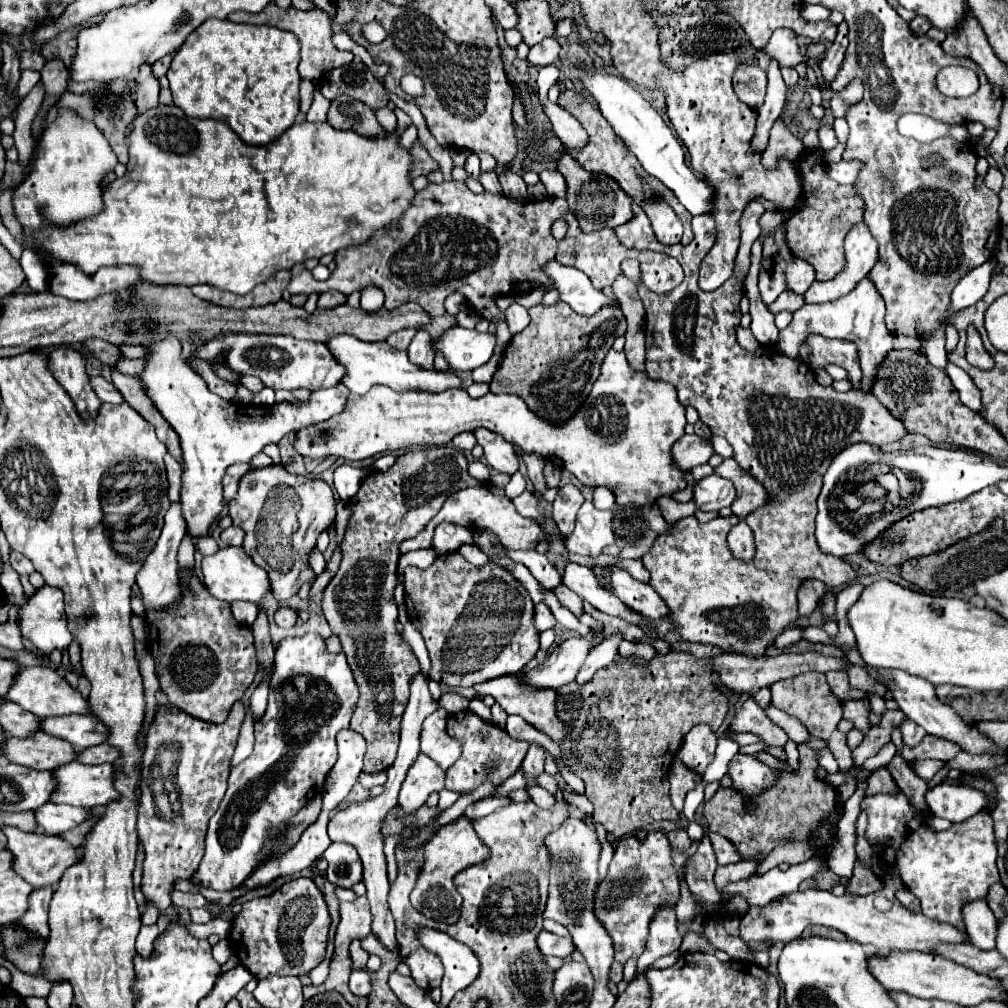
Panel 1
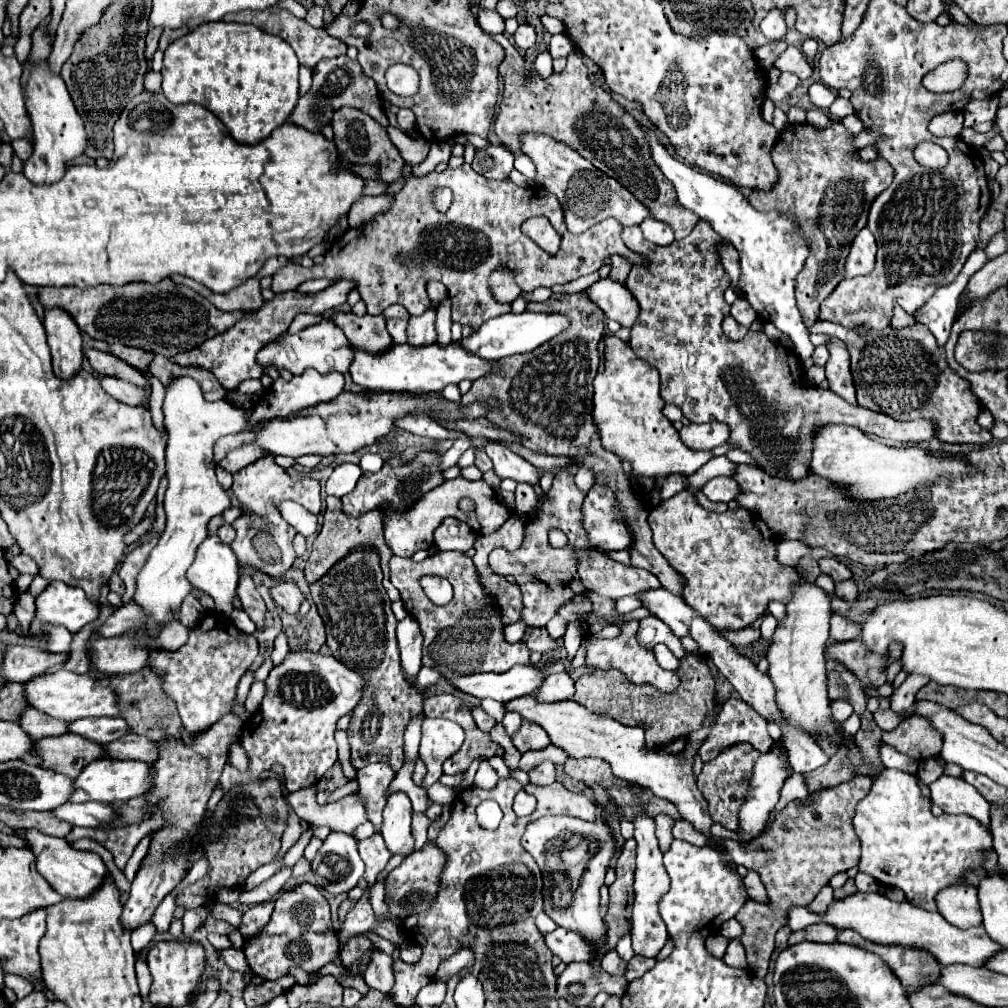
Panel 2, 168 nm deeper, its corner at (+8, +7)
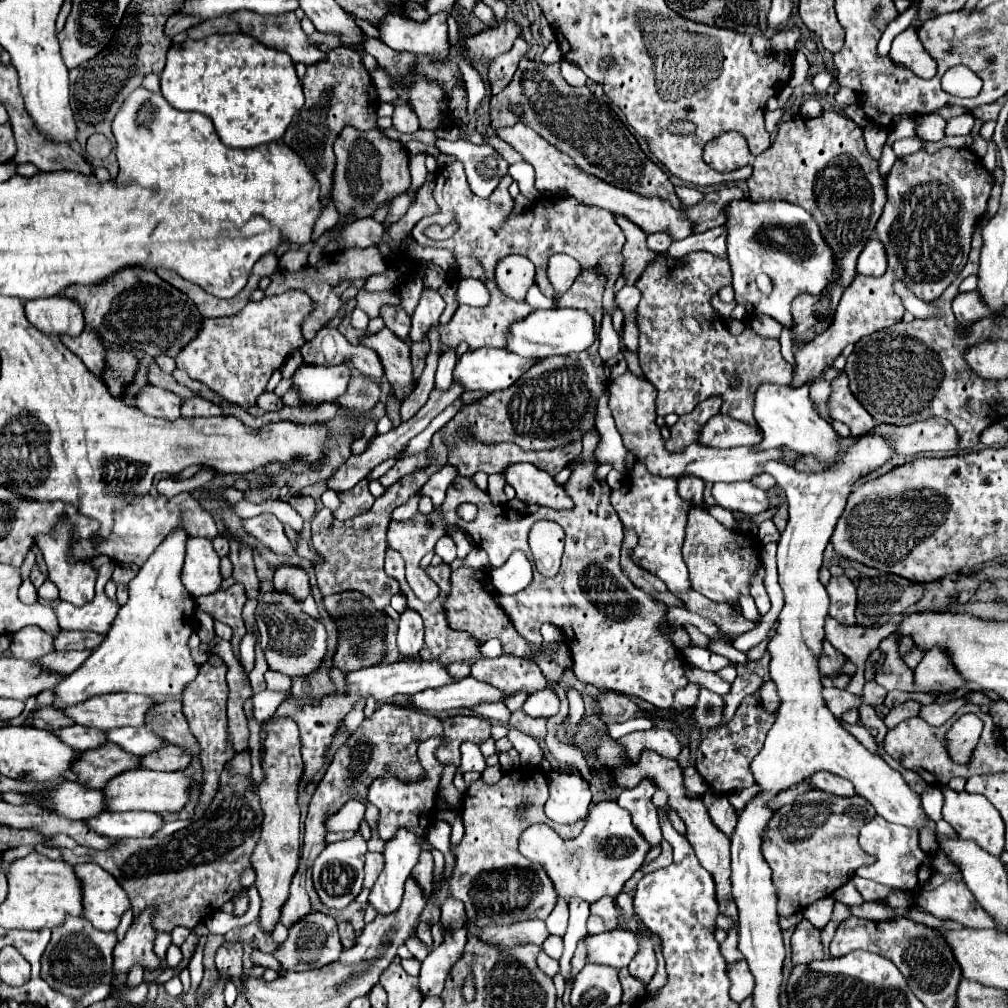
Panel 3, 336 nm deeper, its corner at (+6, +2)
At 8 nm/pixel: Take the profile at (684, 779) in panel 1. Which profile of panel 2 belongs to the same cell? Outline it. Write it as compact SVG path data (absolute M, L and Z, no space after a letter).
M659 814L655 816L655 826L657 826L657 838L659 838L659 846L661 850L665 852L671 842L673 842L673 834L671 834L671 828L673 828L673 818L667 816L667 814Z

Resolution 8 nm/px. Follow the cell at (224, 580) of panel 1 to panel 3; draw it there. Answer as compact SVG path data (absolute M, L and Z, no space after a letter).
M203 537L187 539L181 583L191 593L191 597L209 595L219 589L221 585L219 557L209 539L203 539Z

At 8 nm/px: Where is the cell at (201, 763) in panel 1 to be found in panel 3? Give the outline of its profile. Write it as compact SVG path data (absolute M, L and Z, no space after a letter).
M141 913L137 925L129 927L125 939L117 943L113 951L113 991L119 991L125 985L127 975L133 965L141 965L143 971L161 969L161 959L153 953L155 929L151 925L153 913Z

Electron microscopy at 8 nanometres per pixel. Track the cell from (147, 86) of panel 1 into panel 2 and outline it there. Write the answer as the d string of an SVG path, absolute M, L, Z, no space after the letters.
M151 28L151 32L147 34L147 40L145 40L145 56L147 56L147 62L149 62L149 64L151 64L151 60L153 60L155 50L157 50L159 36L161 36L161 30L159 30L159 28Z

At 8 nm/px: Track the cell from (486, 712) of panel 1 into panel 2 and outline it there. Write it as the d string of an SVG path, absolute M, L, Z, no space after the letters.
M471 706L471 712L473 712L473 718L475 718L475 724L477 724L483 732L489 732L489 728L495 724L495 720L493 720L481 706Z

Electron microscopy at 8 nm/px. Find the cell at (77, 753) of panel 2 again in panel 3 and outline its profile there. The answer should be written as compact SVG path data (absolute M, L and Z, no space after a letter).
M107 743L99 749L81 753L81 757L73 765L73 773L77 773L81 785L91 789L105 789L105 783L111 781L111 777L139 767L141 757L123 751L119 745Z

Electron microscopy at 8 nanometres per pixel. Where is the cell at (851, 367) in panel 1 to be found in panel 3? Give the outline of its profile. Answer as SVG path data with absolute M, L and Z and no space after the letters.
M841 373L833 381L833 393L829 401L829 415L835 421L845 423L851 429L851 437L859 437L873 427L877 427L877 421L859 405L859 401L853 397L849 391L849 381L847 375Z

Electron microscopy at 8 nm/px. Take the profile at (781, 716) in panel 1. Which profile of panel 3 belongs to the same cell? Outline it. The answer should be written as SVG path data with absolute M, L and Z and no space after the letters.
M815 773L807 781L811 781L817 789L827 791L827 793L837 795L837 797L853 797L855 795L853 783L843 779L843 777L835 777L833 773Z

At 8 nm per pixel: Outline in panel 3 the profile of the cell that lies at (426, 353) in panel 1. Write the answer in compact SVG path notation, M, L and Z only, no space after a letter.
M423 289L421 293L421 301L411 317L411 341L421 341L425 337L425 333L433 327L439 325L439 315L445 309L445 301L439 295L439 291L435 289Z

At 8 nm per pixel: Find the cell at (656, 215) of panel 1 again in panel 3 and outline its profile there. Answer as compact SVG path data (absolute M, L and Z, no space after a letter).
M651 233L651 235L647 237L647 247L649 247L651 251L655 251L655 253L667 251L669 245L671 245L671 237L669 237L667 233Z

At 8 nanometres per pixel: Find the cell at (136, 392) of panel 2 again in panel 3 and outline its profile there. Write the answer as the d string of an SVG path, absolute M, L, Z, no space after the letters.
M149 385L143 389L143 393L137 397L137 407L151 417L163 417L169 421L175 421L181 417L181 397L177 397L171 391L165 391L161 387Z

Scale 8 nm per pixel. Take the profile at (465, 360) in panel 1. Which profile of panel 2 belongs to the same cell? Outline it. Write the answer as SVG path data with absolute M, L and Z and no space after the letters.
M539 312L503 314L499 318L493 318L493 320L483 322L471 336L461 338L459 340L459 346L463 350L467 350L467 352L473 352L479 358L499 360L499 358L505 358L505 356L531 352L537 346L541 346L543 342L547 342L553 336L557 336L559 332L563 332L565 328L567 328L567 318L563 318L559 314L539 314Z

